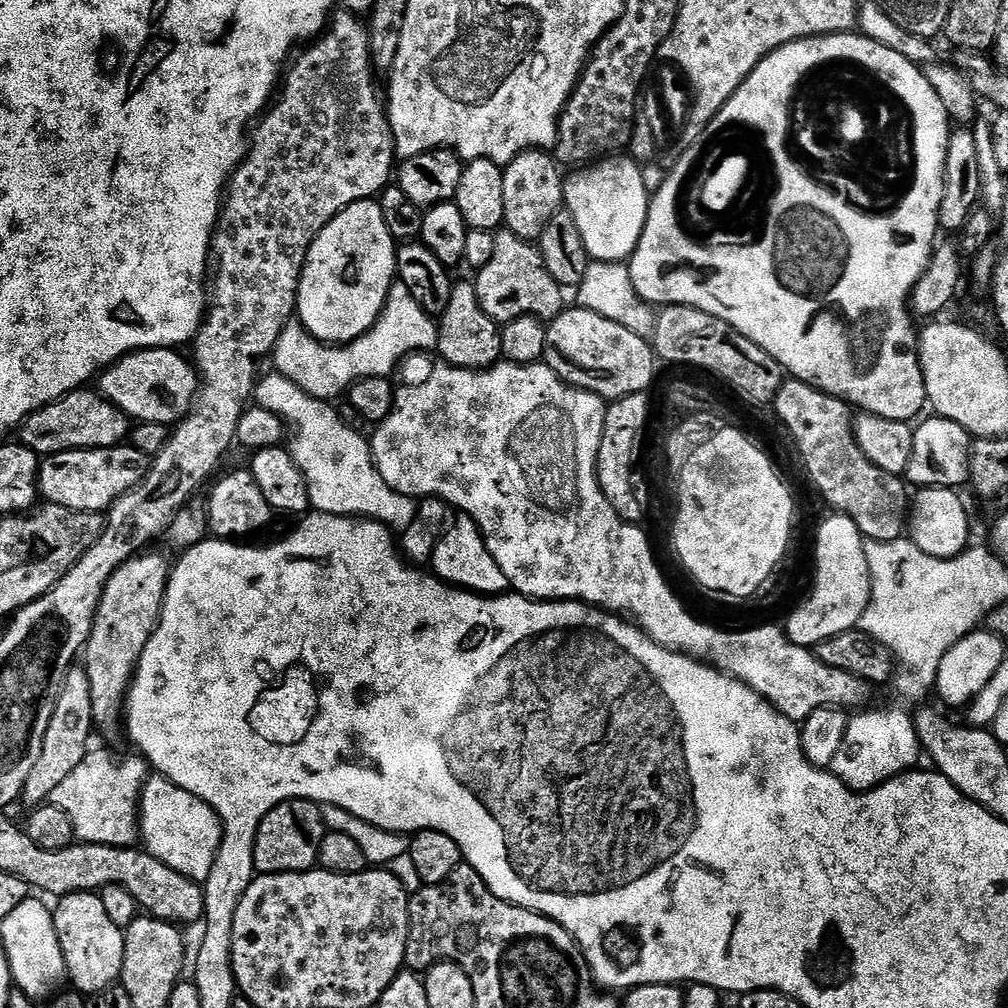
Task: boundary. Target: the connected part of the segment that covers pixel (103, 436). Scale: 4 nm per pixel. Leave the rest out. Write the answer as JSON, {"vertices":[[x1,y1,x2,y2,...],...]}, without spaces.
{"vertices":[[77,390,67,392,65,396,55,400,53,404,46,404,42,408,30,413,24,419,24,423,19,425,19,439,30,450,34,450,37,456,47,458,59,452,71,452,78,448,119,448,129,439,130,418,118,406,114,406,99,391]]}

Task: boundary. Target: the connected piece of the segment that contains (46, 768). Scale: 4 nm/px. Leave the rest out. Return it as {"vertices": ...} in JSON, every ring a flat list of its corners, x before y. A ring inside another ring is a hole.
{"vertices":[[73,666,69,668,66,678,62,682,58,702,54,702,54,714,50,714,50,726,46,726,46,739,42,741,42,755,38,758,38,762,34,762,34,770,30,770,30,778,26,778,26,786,22,793,23,803,28,803,28,806,39,806,49,799,51,791,57,789,58,784,64,778,69,777,86,758,92,744,90,743,92,732,94,733,94,725,92,723,92,707,90,706,88,671,83,666]]}

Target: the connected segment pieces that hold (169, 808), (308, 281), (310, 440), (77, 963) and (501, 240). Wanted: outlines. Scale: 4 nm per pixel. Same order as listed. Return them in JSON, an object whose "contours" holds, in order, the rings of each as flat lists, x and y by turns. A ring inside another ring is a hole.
{"contours":[[[159,774,153,777,142,784,139,793,139,839,143,847,158,862,178,870,186,878,197,882,210,878,224,833,218,814,202,798,174,786,166,777]],[[375,199,359,200,346,206,316,235,306,254,304,269,296,295,295,315,316,340,339,346,357,340,369,332,382,314,396,275,397,241,393,240,384,221,384,211]],[[278,371,269,372,269,376,259,377,254,400,286,425,290,440,292,436,290,451,306,478,311,507,335,516,377,520,393,530,408,528,416,517,417,501,391,488,378,474,369,437,352,429,329,401,306,394]],[[71,892,55,901,54,926,58,930,58,942,62,946,62,958,66,962,68,980,71,987,81,994,104,992,119,981,124,961,124,929,114,926,114,921,106,914,102,898,96,892]],[[500,230,495,233,494,258,490,258,490,262,486,262,486,266,482,266,475,273,475,276,476,293,482,310,486,310,489,318,495,320,501,326,523,316,534,316,537,320,550,322,559,312,563,312,565,309,560,284,554,282,554,278,550,278,550,270,546,270,539,247,535,243,518,238,518,234,513,232]]]}

